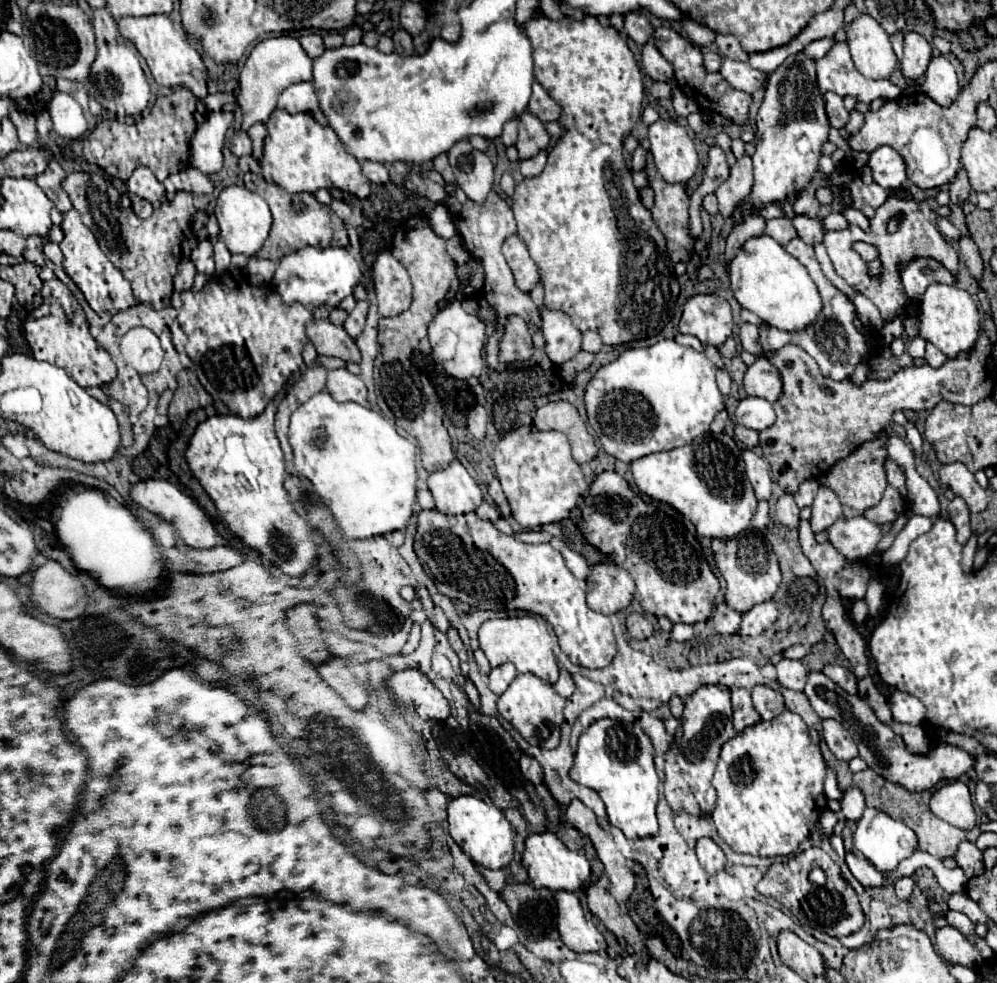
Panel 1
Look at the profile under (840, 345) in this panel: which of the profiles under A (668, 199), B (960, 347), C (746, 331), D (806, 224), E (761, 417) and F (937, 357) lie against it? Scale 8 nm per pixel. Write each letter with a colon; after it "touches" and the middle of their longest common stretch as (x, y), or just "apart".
A: apart
B: apart
C: touches (759, 341)
D: touches (804, 241)
E: apart
F: apart

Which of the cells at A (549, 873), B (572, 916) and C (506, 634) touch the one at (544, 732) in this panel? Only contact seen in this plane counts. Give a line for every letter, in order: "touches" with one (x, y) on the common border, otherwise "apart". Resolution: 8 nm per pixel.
A: apart
B: apart
C: touches (537, 677)

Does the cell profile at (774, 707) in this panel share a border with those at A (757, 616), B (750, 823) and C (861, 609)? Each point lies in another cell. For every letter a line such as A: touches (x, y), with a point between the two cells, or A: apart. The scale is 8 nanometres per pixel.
A: apart
B: touches (774, 717)
C: apart

